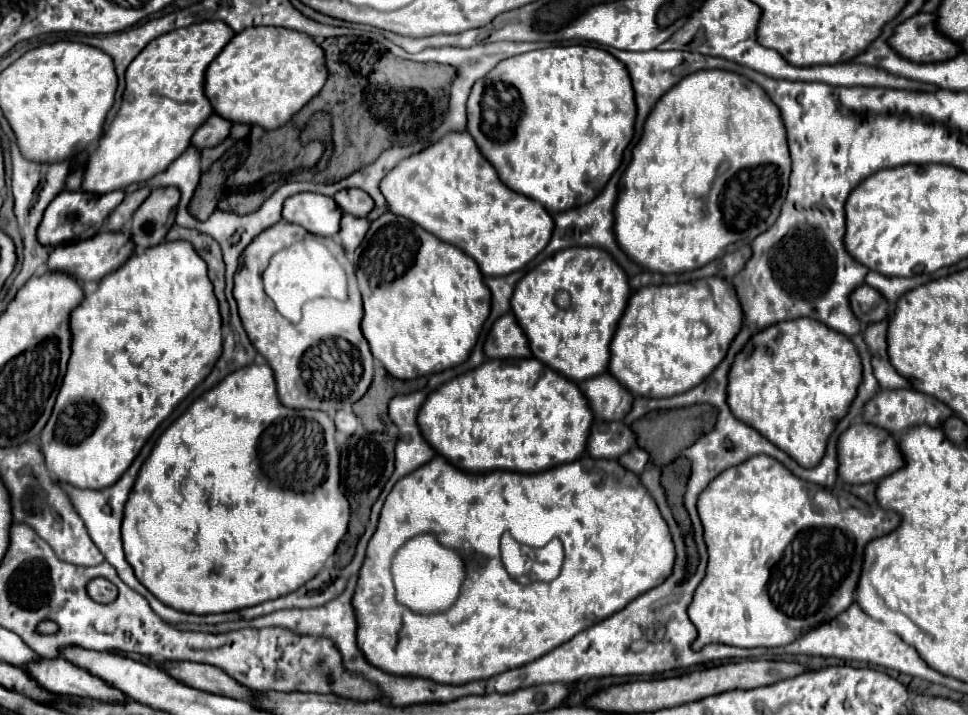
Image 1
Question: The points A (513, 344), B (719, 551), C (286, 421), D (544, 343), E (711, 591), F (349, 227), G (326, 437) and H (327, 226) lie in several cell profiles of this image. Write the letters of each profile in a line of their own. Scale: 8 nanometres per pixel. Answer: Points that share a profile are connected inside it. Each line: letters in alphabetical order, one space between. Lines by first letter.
A
B E
C G
D
F
H

